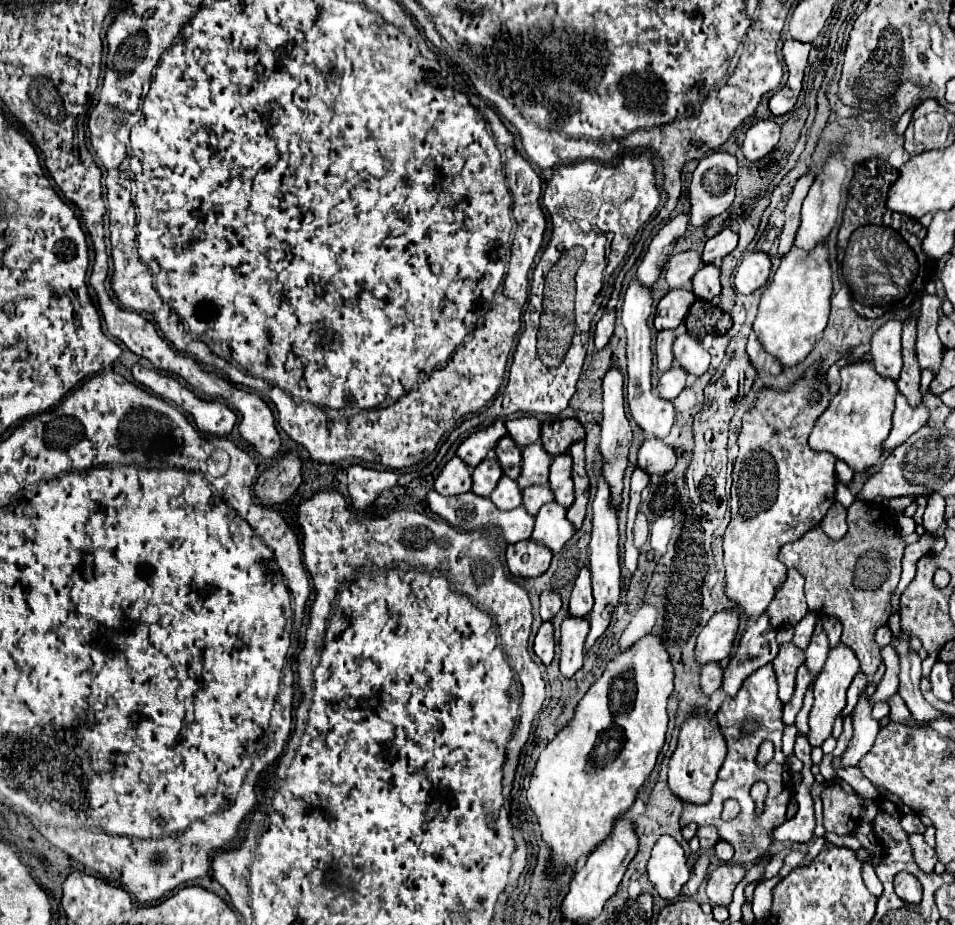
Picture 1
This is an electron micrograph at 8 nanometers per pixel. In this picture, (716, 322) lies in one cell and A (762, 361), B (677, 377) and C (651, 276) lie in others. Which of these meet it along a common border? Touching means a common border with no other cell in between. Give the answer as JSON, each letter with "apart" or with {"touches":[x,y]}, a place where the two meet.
{"A":"apart","B":"apart","C":"apart"}

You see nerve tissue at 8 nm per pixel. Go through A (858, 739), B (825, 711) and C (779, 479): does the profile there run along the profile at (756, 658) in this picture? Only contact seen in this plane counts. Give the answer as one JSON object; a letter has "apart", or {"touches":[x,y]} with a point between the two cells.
{"A":"apart","B":"apart","C":{"touches":[758,615]}}

